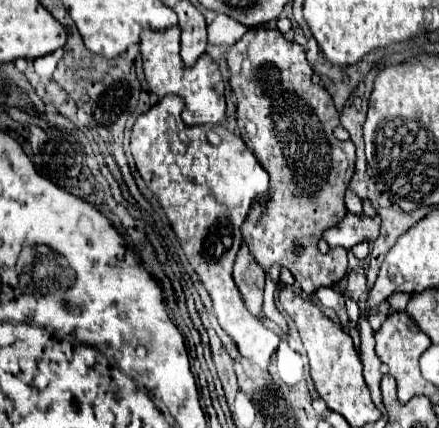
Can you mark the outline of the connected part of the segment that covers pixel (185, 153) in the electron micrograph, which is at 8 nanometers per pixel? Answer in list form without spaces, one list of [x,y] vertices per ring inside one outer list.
[[[163,97],[159,105],[153,105],[147,113],[139,115],[133,131],[131,131],[131,155],[137,165],[139,175],[147,183],[149,191],[155,195],[155,199],[161,203],[171,229],[177,235],[177,241],[181,249],[185,251],[185,257],[189,265],[195,269],[199,275],[199,281],[211,295],[213,303],[213,313],[221,325],[221,329],[235,341],[241,357],[249,359],[253,365],[261,367],[263,371],[269,367],[269,361],[273,353],[279,347],[279,337],[263,327],[263,323],[251,315],[245,307],[245,303],[239,297],[237,305],[237,287],[233,283],[233,263],[235,255],[241,247],[241,225],[247,219],[255,199],[269,189],[269,175],[267,171],[259,165],[259,161],[249,153],[245,147],[243,139],[227,131],[223,125],[197,125],[197,127],[187,127],[181,121],[181,111],[183,111],[183,101],[181,97]]]

